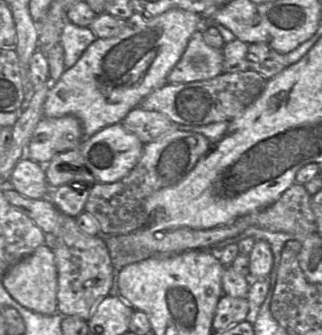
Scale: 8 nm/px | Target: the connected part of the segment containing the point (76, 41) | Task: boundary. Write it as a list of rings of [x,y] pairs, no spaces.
[[[67,20],[60,39],[64,50],[65,68],[73,67],[85,49],[96,39],[89,27],[77,26]]]

